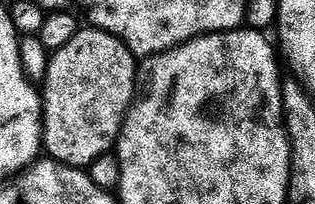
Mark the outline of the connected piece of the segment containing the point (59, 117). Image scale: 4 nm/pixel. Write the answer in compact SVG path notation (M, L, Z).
M89 26L78 32L66 45L62 45L62 49L51 52L49 59L52 60L48 63L42 86L43 150L67 167L86 169L98 157L109 154L120 138L124 119L138 90L137 56L118 37Z

